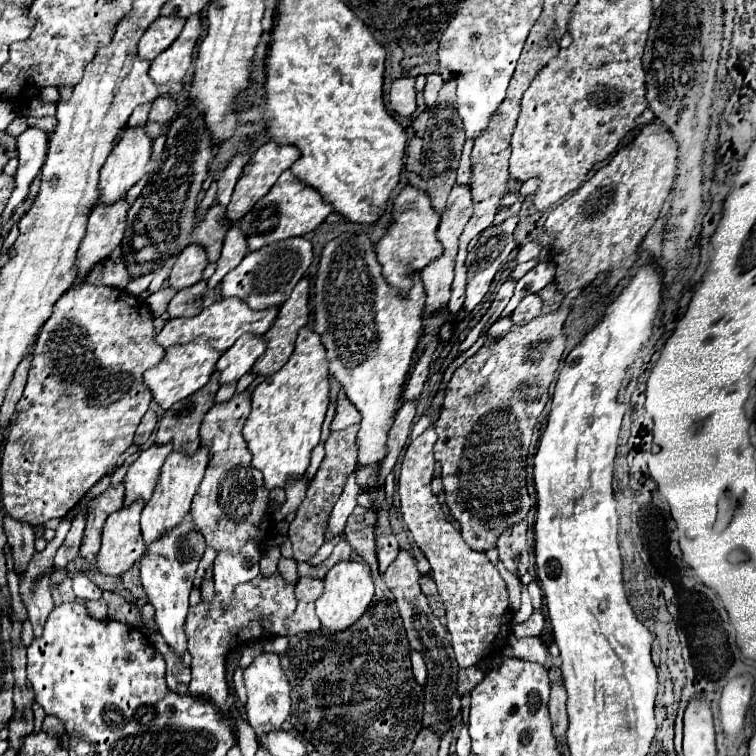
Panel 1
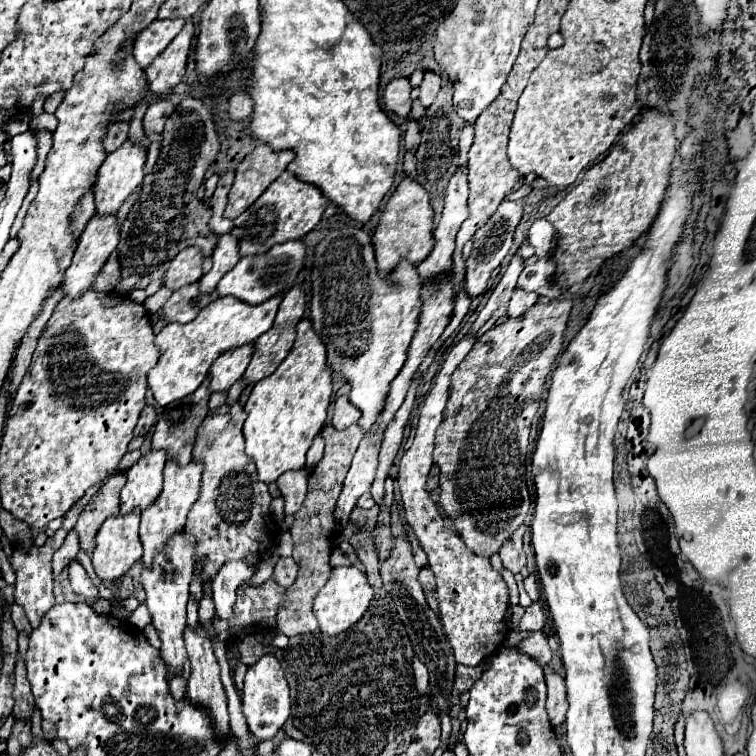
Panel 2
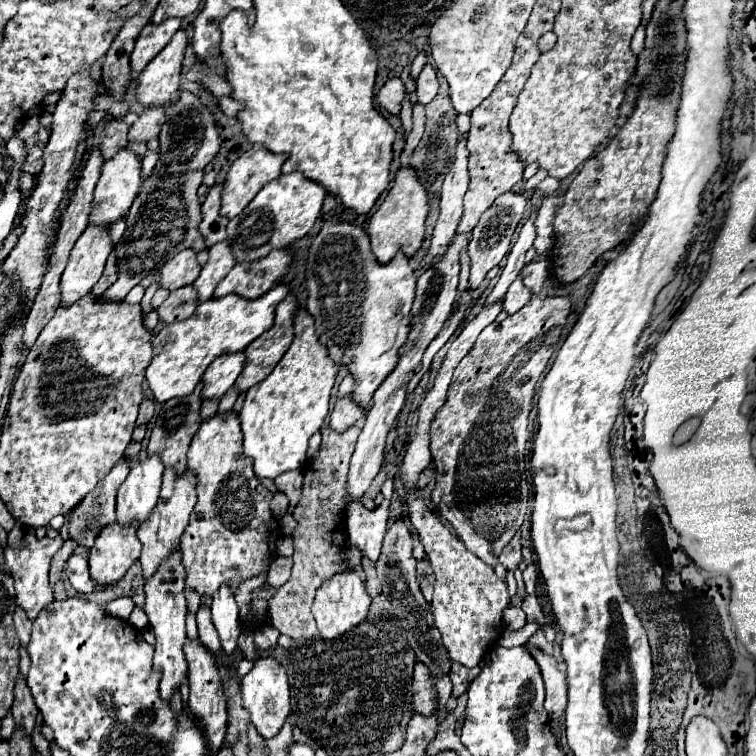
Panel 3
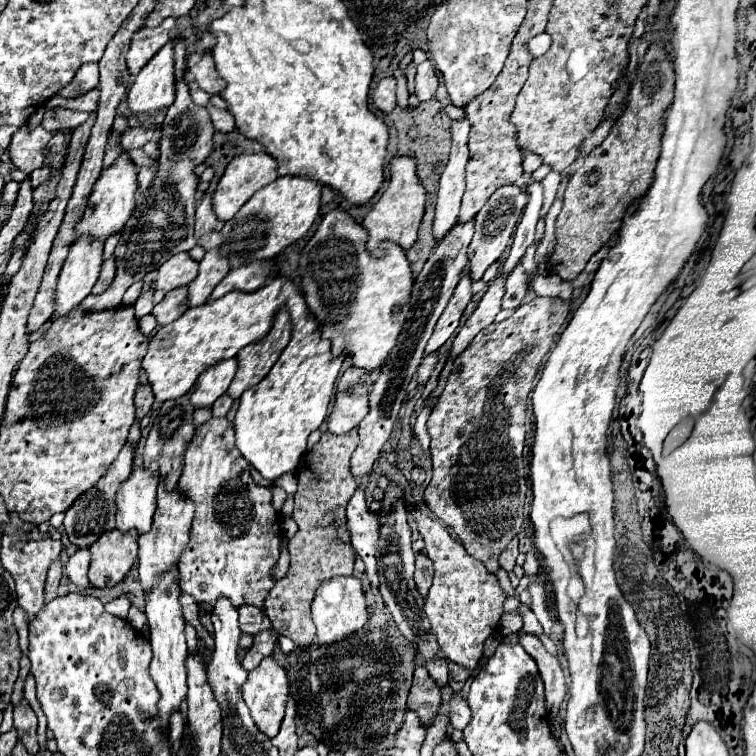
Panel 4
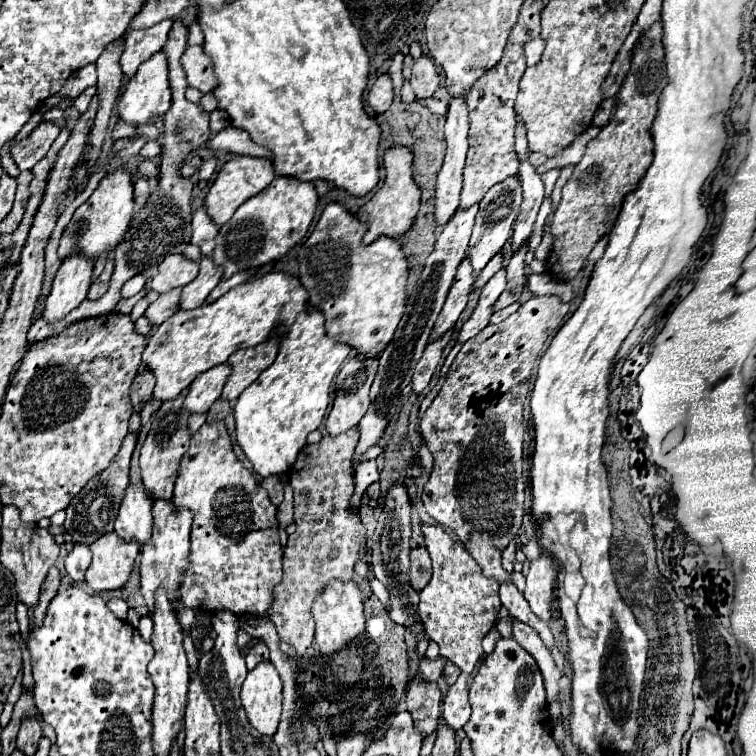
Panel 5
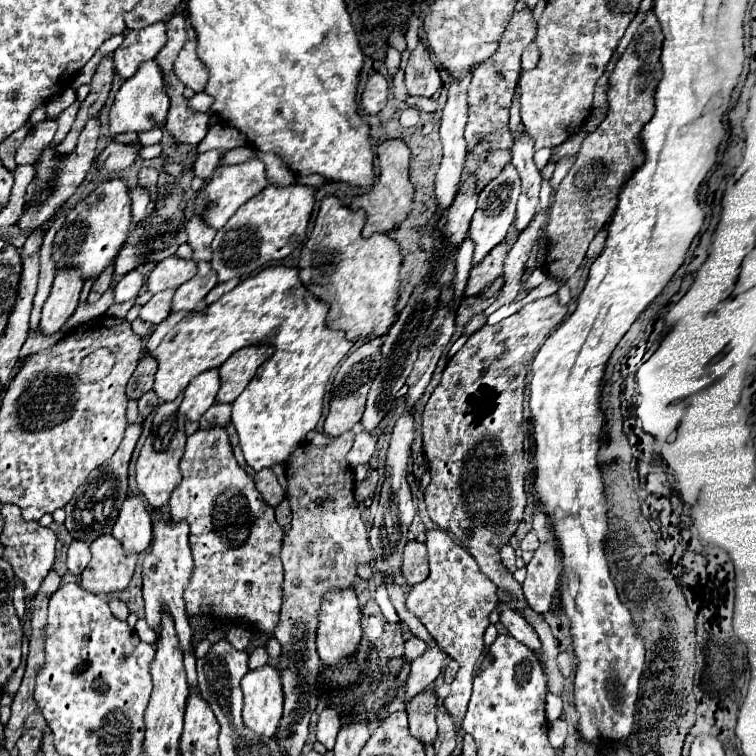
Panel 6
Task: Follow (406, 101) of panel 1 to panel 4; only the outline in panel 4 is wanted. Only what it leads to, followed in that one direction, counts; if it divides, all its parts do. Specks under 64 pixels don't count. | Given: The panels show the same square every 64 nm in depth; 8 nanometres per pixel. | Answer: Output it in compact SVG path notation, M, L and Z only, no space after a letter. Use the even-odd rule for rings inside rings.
M392 76L382 78L378 82L378 86L376 86L374 94L372 94L372 104L384 114L388 114L388 112L392 112L396 108L396 80Z

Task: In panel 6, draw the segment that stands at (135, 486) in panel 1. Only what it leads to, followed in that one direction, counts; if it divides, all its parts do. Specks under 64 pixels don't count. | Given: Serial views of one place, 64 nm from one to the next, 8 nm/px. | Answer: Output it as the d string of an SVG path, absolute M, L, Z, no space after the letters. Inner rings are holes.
M134 496L126 498L112 528L112 536L122 544L126 554L144 554L148 550L152 542L152 522L142 500Z

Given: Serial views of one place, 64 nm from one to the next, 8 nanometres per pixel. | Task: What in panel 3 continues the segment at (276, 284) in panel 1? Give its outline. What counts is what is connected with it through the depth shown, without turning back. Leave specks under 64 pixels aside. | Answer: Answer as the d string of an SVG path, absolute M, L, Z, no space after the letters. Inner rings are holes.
M288 248L274 250L266 258L260 258L254 262L240 262L216 286L214 296L218 298L226 294L240 294L250 300L258 298L264 292L268 292L274 284L282 282L290 262L292 262L292 256L288 254Z

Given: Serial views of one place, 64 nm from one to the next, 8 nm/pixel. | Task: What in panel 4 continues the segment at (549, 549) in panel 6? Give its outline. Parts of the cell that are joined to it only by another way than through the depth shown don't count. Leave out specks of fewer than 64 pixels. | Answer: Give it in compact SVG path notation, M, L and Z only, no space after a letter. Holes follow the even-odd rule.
M540 568L540 572L532 578L532 582L528 584L528 592L532 598L532 612L536 614L536 618L540 620L544 632L550 636L550 628L552 628L552 618L546 606L546 598L548 598L548 578L546 572Z

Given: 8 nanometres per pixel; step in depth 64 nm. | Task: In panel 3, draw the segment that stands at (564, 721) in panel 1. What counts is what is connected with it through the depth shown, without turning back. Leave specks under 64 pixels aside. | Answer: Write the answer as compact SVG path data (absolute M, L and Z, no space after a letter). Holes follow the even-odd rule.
M526 646L526 648L542 670L542 678L546 684L544 708L552 718L560 718L566 708L566 674L562 670L558 670L554 656L548 656L546 652L542 652L540 648L534 648L534 646Z

